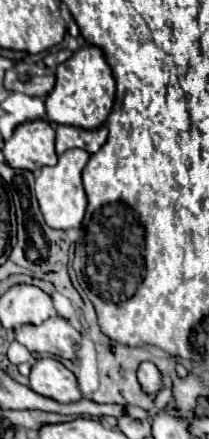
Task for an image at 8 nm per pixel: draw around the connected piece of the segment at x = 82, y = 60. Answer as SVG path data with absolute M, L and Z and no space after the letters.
M85 45L77 49L65 63L57 67L55 77L57 77L55 87L45 97L49 121L61 123L61 125L75 125L81 129L97 129L99 125L105 123L115 101L115 79L99 47Z

